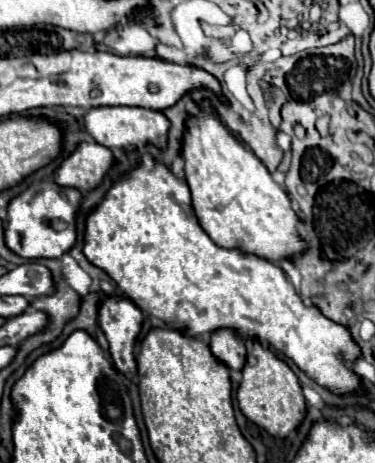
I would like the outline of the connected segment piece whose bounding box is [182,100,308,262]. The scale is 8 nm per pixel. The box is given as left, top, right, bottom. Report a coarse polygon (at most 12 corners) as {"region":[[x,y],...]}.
{"region":[[202,102],[182,148],[214,244],[304,254],[286,190]]}

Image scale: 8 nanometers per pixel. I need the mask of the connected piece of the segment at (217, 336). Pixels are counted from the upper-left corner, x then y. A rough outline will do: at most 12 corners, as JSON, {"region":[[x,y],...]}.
{"region":[[216,330],[210,350],[230,370],[242,370],[246,346],[232,330]]}

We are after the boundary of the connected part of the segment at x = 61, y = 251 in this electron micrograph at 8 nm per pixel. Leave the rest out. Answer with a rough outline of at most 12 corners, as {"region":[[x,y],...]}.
{"region":[[30,186],[8,204],[6,246],[60,258],[76,244],[82,192]]}

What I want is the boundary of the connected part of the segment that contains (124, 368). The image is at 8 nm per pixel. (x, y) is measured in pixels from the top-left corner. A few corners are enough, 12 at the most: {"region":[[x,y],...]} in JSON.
{"region":[[108,296],[98,324],[112,364],[134,378],[134,344],[142,312],[128,298]]}

